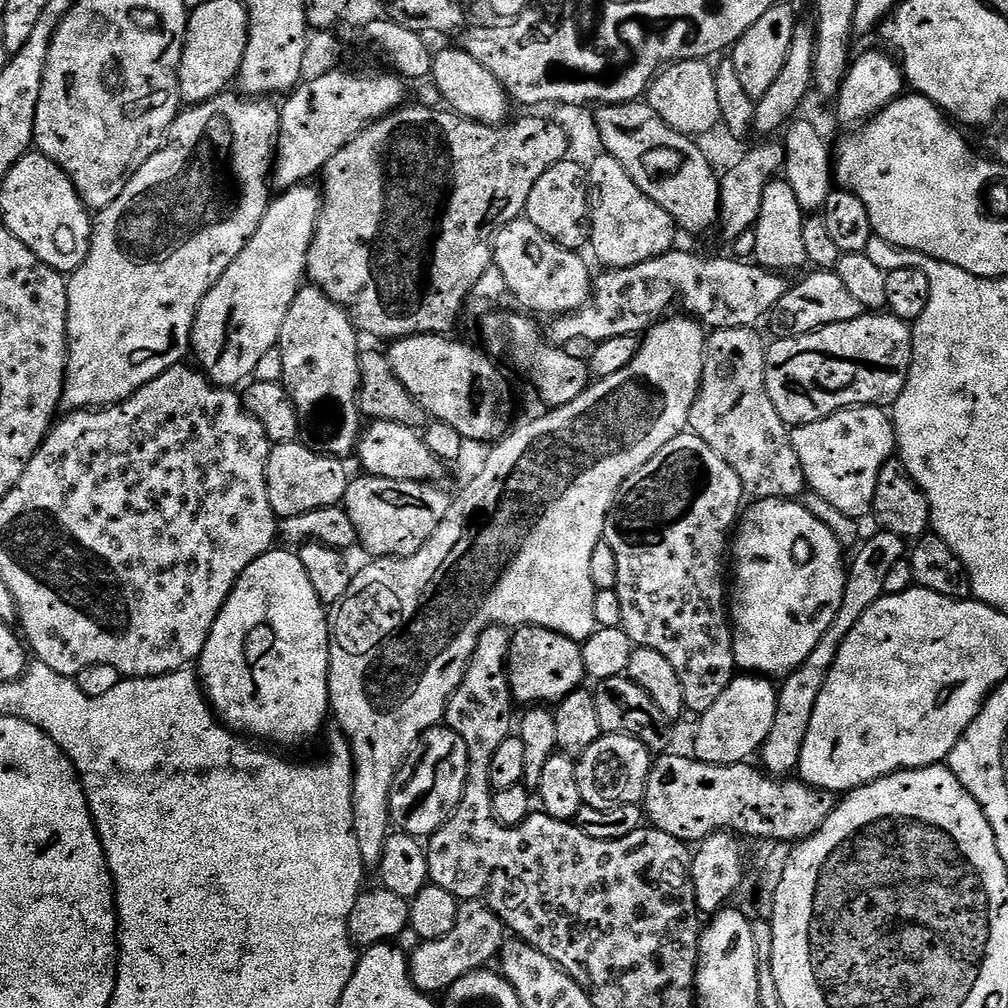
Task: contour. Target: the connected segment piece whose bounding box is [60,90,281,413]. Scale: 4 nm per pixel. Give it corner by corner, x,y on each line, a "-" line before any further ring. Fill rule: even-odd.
229,90
223,92
221,96
210,98
201,104
193,104
185,107
180,115
176,117
176,121
172,124
172,129
168,132
168,138
164,141
164,147
159,148
147,162
143,164
130,178
130,182
122,190
122,194
118,194
118,198
114,198
114,202
110,202
110,206
99,209
95,213
94,223
92,226
92,244
88,248
86,254
86,262
82,262
82,266
78,266
78,270
71,273
67,277
68,282
68,368
64,371
64,393
60,399
61,405
67,409
69,413
79,412
81,410
99,410
102,408
110,408
114,404
121,404
126,398
130,398
142,386
146,386
146,382
154,382
154,378
158,378
158,374
162,374
166,370
170,370
174,365
181,363
185,359
184,356
189,355
190,345
192,344
192,327
196,321
196,311
200,309
202,298
206,298
206,294
218,282
218,278
222,278
222,274
226,274
226,270
234,262
234,258
238,258
238,254
242,254
242,250
250,242
250,238
258,230
258,226
262,222
262,218
266,214
270,203
270,195
268,196
268,184
270,188
270,177
274,172
274,157
276,155
276,140
280,136
280,111
279,107
272,104
273,101
268,98
253,98
247,94
239,94
235,96
235,91

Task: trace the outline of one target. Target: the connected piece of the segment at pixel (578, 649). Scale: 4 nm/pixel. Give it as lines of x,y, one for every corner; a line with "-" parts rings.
525,626
512,632
508,651
508,681
517,705
552,706
585,683
582,647
577,641
545,628

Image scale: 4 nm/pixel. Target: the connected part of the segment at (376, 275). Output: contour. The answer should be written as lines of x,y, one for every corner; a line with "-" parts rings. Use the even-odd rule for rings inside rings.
411,104
396,109
381,120
375,120
373,124
367,124
356,137
346,142
346,146
342,146
342,150
338,150
338,154
334,154
334,158
330,158
330,162
326,162
322,173
324,188
322,187
320,221
316,223
316,233
308,251
307,279
315,287
321,288
335,304
341,304
348,310
348,317
355,324
357,333
365,337
373,336
376,340
384,340
383,342
402,340
405,336
451,333
468,295
482,284
486,270
493,267
494,237
497,231
525,215
524,207
530,198
530,190
534,190
534,182
538,182
538,178
542,178
542,174
546,174
550,166
565,159
569,148
565,125
546,118
525,114
521,120
513,119
503,126
493,126
468,120
443,107
427,108
424,104

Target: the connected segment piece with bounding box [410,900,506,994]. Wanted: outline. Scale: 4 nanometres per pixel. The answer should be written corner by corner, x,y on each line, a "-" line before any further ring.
481,900
461,903
454,930
450,930
446,938
417,943
417,948
410,952
412,985
425,994
443,994
450,986
454,986
454,982
458,982
458,978
491,965
488,963
491,960
493,963
499,957
505,939
506,929
499,914
487,908

